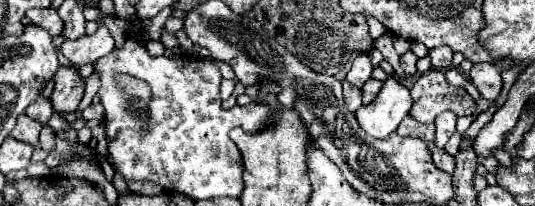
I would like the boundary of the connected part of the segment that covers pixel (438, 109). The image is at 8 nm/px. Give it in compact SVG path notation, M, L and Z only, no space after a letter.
M442 70L424 72L412 86L412 116L418 122L430 124L444 110L452 110L456 116L468 116L476 110L474 100L462 86L452 86L446 82Z

